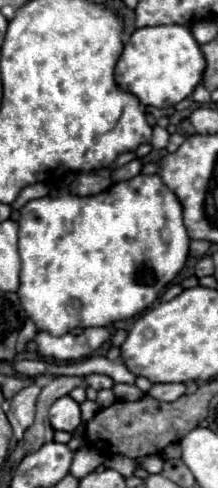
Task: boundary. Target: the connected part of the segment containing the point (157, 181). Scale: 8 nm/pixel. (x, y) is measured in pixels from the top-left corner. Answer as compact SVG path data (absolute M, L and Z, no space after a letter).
M137 174L135 178L131 178L127 182L115 182L111 188L107 188L105 192L95 194L95 196L77 196L77 194L71 194L69 190L61 190L55 200L39 198L39 200L27 202L19 210L19 214L21 214L19 216L19 256L21 256L23 266L21 266L21 284L19 284L17 294L19 294L23 310L35 322L37 330L45 330L53 336L63 336L63 334L71 332L73 328L109 326L117 320L125 320L125 318L131 318L131 316L143 312L159 298L159 294L165 290L165 286L175 280L175 276L185 266L187 256L189 256L191 240L189 240L187 228L183 224L181 202L177 200L177 196L173 196L173 192L169 192L169 188L165 188L165 184L161 184L161 178L157 174Z

